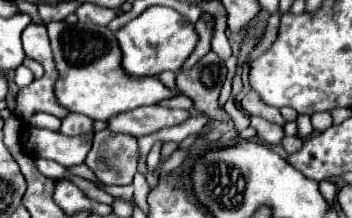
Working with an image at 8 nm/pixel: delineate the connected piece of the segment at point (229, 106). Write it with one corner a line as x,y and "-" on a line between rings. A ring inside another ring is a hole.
232,93
232,97
230,97
230,99
228,99
226,104
224,105
224,109
234,121
235,128
239,133
250,125
250,119
240,113
240,111
235,107
234,101
235,95

